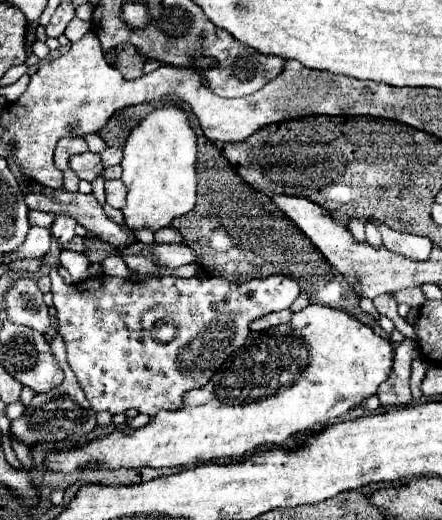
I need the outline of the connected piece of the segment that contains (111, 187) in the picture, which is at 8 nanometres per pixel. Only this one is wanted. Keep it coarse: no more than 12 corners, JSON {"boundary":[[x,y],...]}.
{"boundary":[[105,180],[107,204],[123,210],[127,188],[121,180]]}

